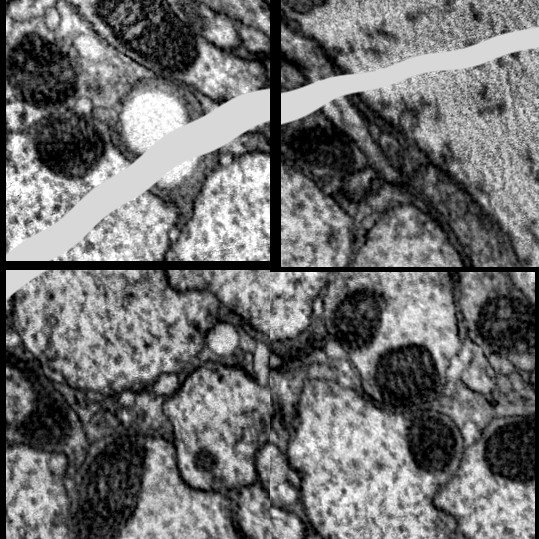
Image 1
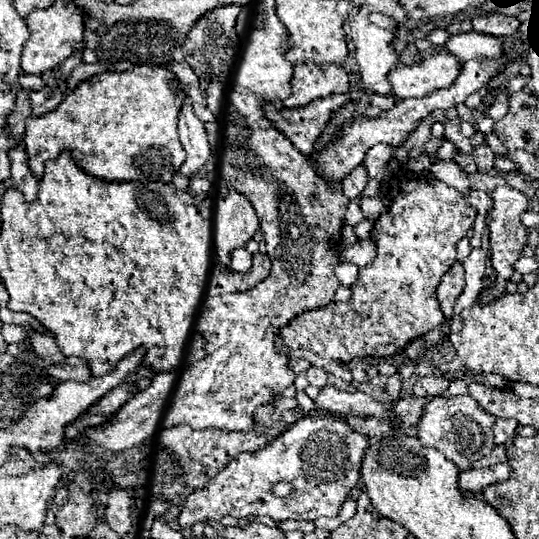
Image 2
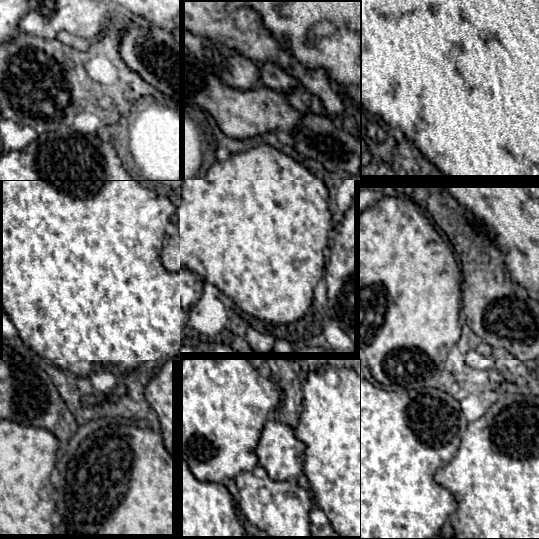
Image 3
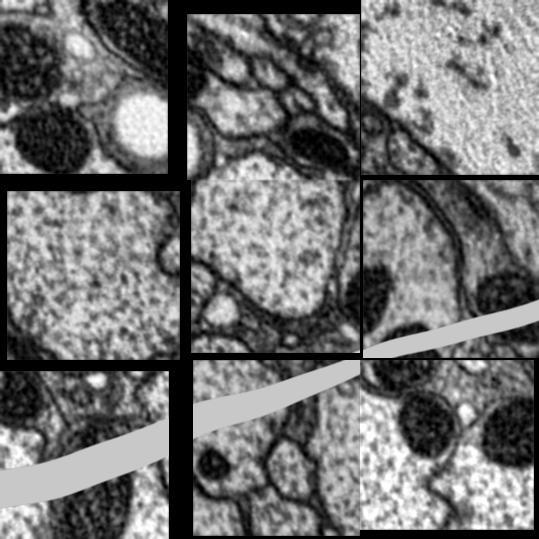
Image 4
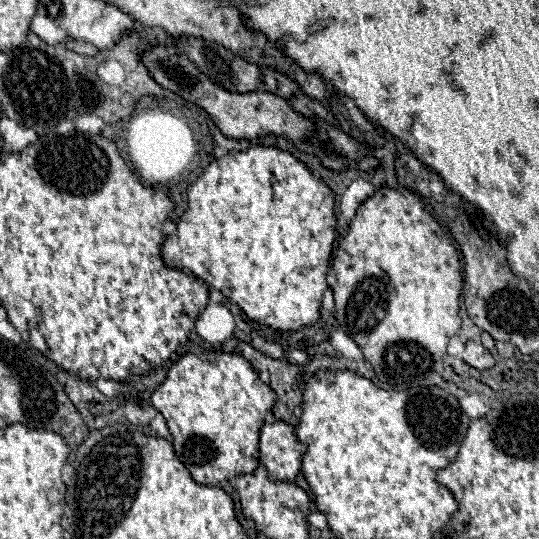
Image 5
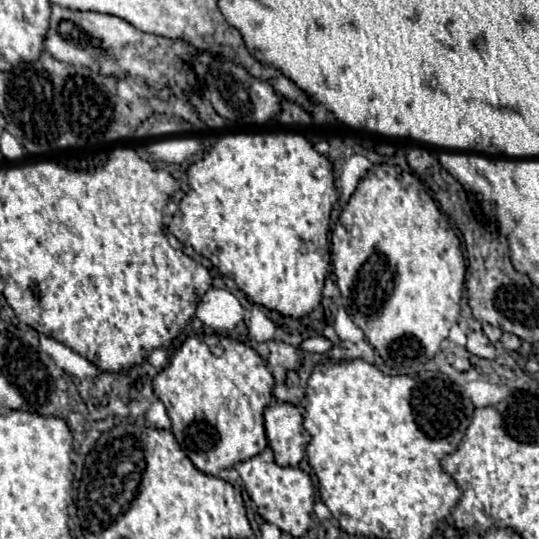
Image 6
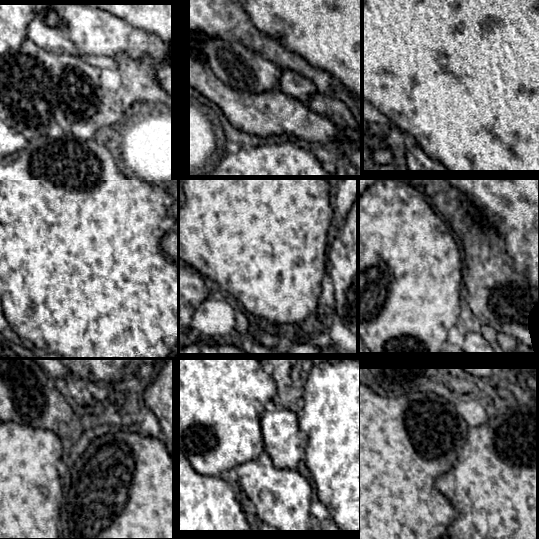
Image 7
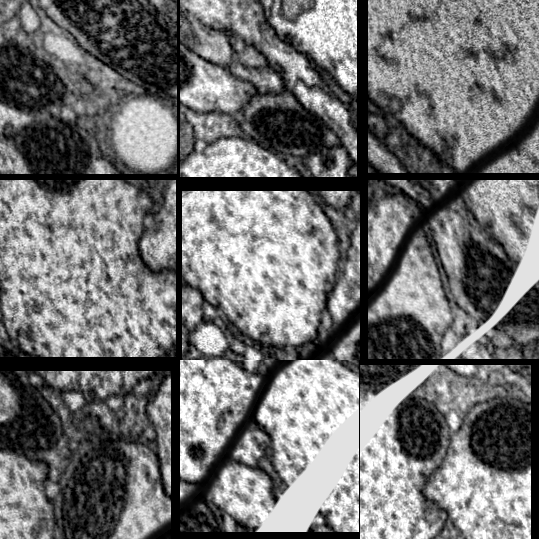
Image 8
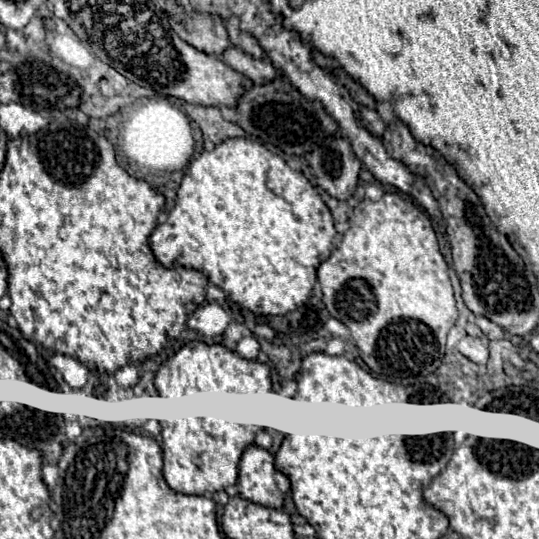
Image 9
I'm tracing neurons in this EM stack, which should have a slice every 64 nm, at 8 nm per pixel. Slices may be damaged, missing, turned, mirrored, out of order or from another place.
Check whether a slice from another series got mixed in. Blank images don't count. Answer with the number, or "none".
2

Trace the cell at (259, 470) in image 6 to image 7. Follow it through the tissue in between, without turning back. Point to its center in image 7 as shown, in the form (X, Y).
(283, 498)

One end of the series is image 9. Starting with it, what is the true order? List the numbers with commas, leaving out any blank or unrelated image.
9, 8, 1, 4, 3, 5, 7, 6

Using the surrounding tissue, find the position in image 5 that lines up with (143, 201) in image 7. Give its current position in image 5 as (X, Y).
(146, 204)

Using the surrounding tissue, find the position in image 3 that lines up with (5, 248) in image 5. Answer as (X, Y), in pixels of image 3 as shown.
(8, 249)

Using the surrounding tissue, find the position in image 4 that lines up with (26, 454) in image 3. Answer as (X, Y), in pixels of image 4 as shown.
(18, 453)

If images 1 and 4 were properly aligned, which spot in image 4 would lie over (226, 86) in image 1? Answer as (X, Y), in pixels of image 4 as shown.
(231, 114)

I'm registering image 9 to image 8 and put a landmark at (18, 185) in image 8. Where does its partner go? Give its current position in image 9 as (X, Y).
(31, 179)

